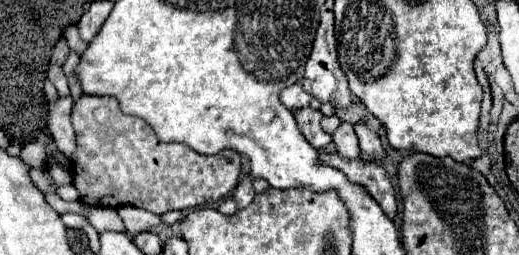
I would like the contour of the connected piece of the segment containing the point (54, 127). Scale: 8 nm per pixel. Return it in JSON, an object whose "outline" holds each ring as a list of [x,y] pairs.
{"outline":[[[71,96],[59,98],[55,104],[49,106],[49,120],[47,120],[57,148],[69,160],[75,152],[75,132],[73,132],[73,126],[71,126],[71,110],[73,110]]]}

